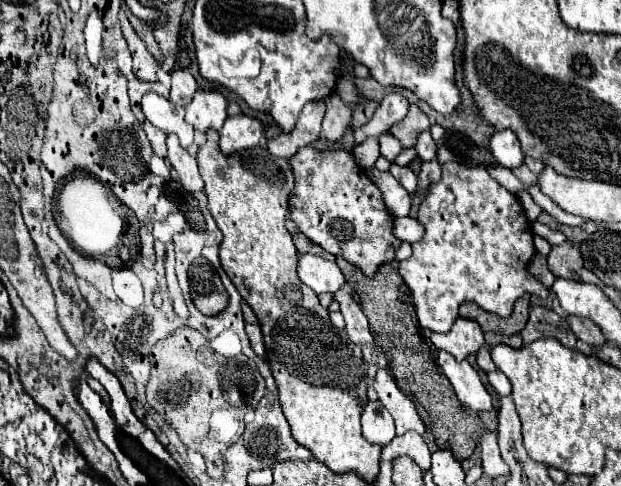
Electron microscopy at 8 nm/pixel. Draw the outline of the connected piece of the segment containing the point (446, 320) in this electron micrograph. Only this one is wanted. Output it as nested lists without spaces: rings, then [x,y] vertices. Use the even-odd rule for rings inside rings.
[[[458,163],[442,165],[442,179],[432,183],[428,195],[424,197],[418,221],[424,223],[424,237],[412,243],[412,257],[400,261],[400,275],[412,291],[416,315],[420,327],[428,327],[430,331],[446,333],[450,331],[454,319],[458,317],[458,307],[464,301],[474,301],[482,309],[496,313],[500,317],[508,317],[514,301],[524,293],[534,293],[538,297],[546,297],[548,289],[534,277],[530,277],[526,265],[534,255],[532,245],[532,229],[524,215],[524,209],[518,197],[506,191],[496,179],[488,175],[482,167],[466,167]]]

